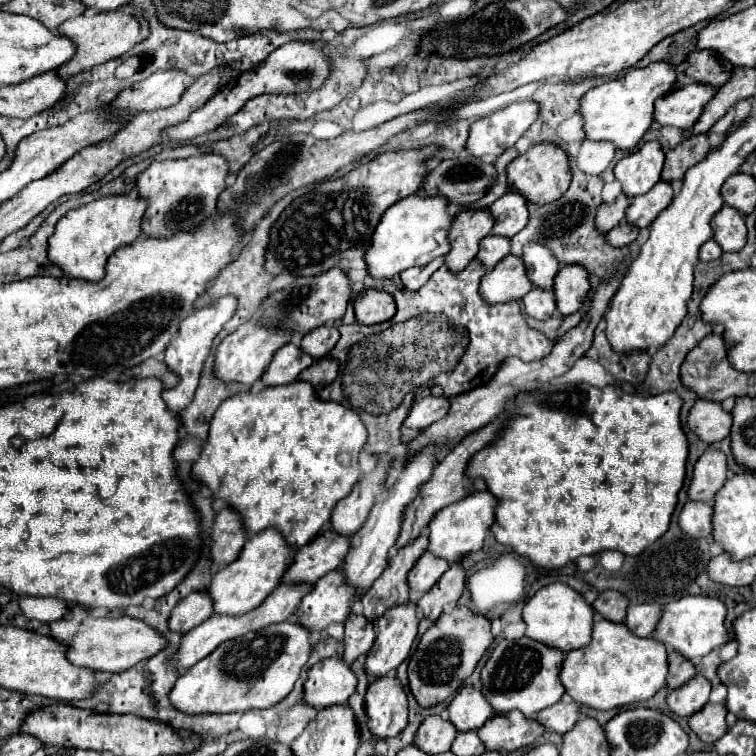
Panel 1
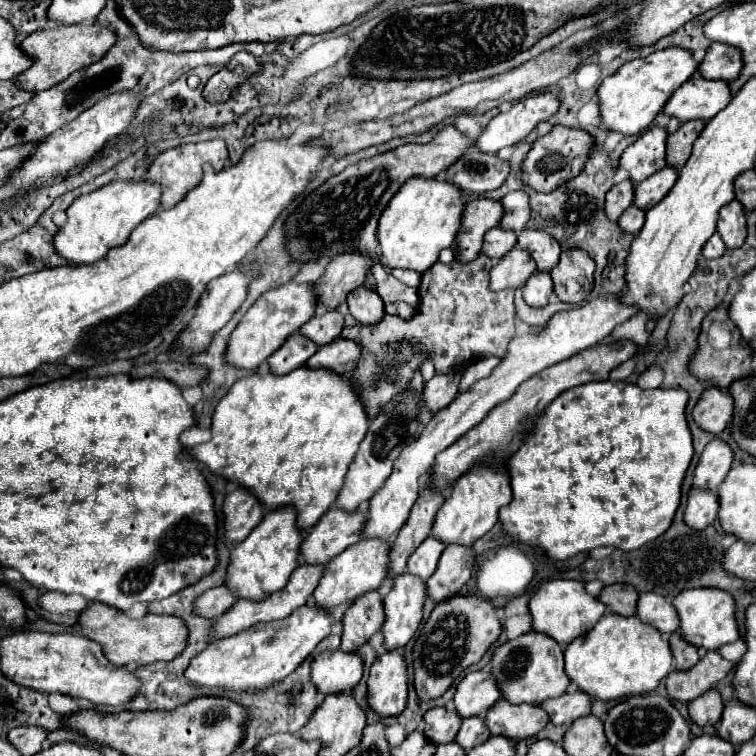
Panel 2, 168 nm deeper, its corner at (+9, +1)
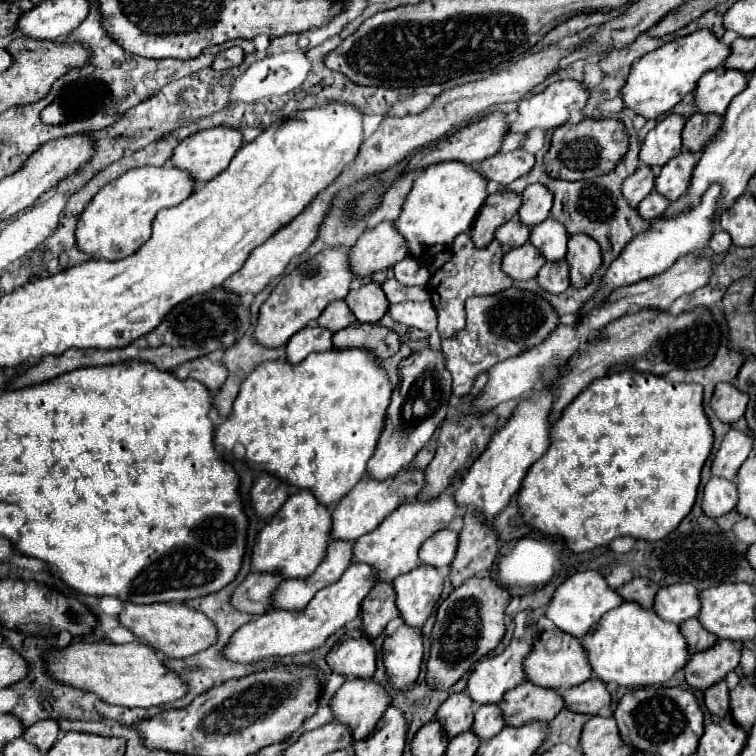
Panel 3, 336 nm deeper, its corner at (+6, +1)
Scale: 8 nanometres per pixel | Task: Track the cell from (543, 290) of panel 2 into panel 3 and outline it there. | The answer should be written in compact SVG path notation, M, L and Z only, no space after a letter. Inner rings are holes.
M560 259L560 261L548 261L540 273L538 273L538 283L544 291L548 293L562 293L568 289L570 285L570 267L566 263L566 259Z

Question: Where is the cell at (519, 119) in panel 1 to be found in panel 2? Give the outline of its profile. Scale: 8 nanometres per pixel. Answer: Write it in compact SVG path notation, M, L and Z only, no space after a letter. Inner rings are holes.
M535 93L519 103L513 103L507 111L495 115L481 131L475 147L485 153L497 153L501 147L511 147L523 141L531 129L549 119L559 109L559 99L553 93Z

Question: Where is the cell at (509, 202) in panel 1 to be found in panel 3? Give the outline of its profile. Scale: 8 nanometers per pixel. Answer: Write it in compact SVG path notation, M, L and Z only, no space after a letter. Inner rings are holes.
M528 185L522 193L522 207L518 213L518 219L524 225L538 225L544 219L550 217L552 209L552 193L544 185Z

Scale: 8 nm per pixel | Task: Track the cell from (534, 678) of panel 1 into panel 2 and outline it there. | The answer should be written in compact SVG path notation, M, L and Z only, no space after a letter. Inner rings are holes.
M531 631L517 639L505 641L493 651L489 673L495 677L495 683L501 691L501 695L509 703L531 703L541 705L545 699L559 697L569 687L569 677L563 671L563 651L561 645L555 643L549 635Z

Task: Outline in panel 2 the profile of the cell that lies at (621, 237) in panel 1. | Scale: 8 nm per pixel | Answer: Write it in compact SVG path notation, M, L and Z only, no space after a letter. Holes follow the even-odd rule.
M631 205L631 207L619 217L619 221L617 221L617 225L619 225L623 231L633 233L633 235L641 231L643 223L645 223L645 213L643 213L641 209L637 209L635 205Z

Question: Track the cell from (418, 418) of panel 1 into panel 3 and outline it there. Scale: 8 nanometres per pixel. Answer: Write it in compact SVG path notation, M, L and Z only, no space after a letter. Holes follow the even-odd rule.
M510 287L496 295L470 297L466 305L466 315L468 323L464 331L454 337L442 339L440 343L446 355L446 369L452 373L454 379L452 391L456 397L470 393L476 377L480 373L486 373L494 363L500 363L502 359L510 359L514 355L520 355L520 351L536 347L560 325L560 315L554 311L546 297L516 287Z

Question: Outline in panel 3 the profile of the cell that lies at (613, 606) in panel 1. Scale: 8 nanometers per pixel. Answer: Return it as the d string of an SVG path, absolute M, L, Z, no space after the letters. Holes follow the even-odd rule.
M636 577L628 583L624 583L618 593L624 597L624 601L634 601L642 603L644 609L650 609L654 605L654 597L658 593L658 583L646 579L646 577Z

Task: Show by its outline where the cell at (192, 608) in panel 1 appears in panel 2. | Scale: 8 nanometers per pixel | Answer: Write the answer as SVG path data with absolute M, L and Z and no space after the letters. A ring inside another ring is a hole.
M215 587L211 591L205 591L195 599L195 615L205 619L215 619L221 613L225 613L237 599L227 591L227 587Z

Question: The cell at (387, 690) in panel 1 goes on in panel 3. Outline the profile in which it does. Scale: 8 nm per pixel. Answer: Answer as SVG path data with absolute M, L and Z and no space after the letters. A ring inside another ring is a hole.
M404 623L390 637L386 637L382 649L390 683L396 689L408 689L408 685L418 679L424 659L422 629Z

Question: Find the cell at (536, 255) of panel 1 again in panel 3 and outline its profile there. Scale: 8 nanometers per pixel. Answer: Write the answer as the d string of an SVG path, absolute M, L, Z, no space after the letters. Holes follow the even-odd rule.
M548 217L546 221L542 221L542 223L538 223L538 225L532 227L532 231L530 231L530 243L534 243L534 247L538 247L540 253L548 261L564 259L564 255L566 255L566 243L568 243L566 227L562 227L562 223L558 223L556 219Z

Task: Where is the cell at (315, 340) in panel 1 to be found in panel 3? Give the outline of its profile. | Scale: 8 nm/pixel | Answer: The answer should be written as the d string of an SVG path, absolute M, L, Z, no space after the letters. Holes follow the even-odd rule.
M338 299L338 301L328 303L328 307L322 311L322 315L314 323L318 323L318 325L322 325L322 327L326 327L326 329L336 333L336 331L352 325L354 321L356 321L356 317L350 311L350 307L346 305L346 301Z

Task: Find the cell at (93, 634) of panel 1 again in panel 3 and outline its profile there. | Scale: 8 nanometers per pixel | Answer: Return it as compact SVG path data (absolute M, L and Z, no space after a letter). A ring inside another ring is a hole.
M124 603L120 613L120 623L136 633L140 641L150 643L156 651L172 659L186 659L202 649L208 649L216 643L216 627L202 611L196 611L184 603L154 603L154 605L136 605Z

